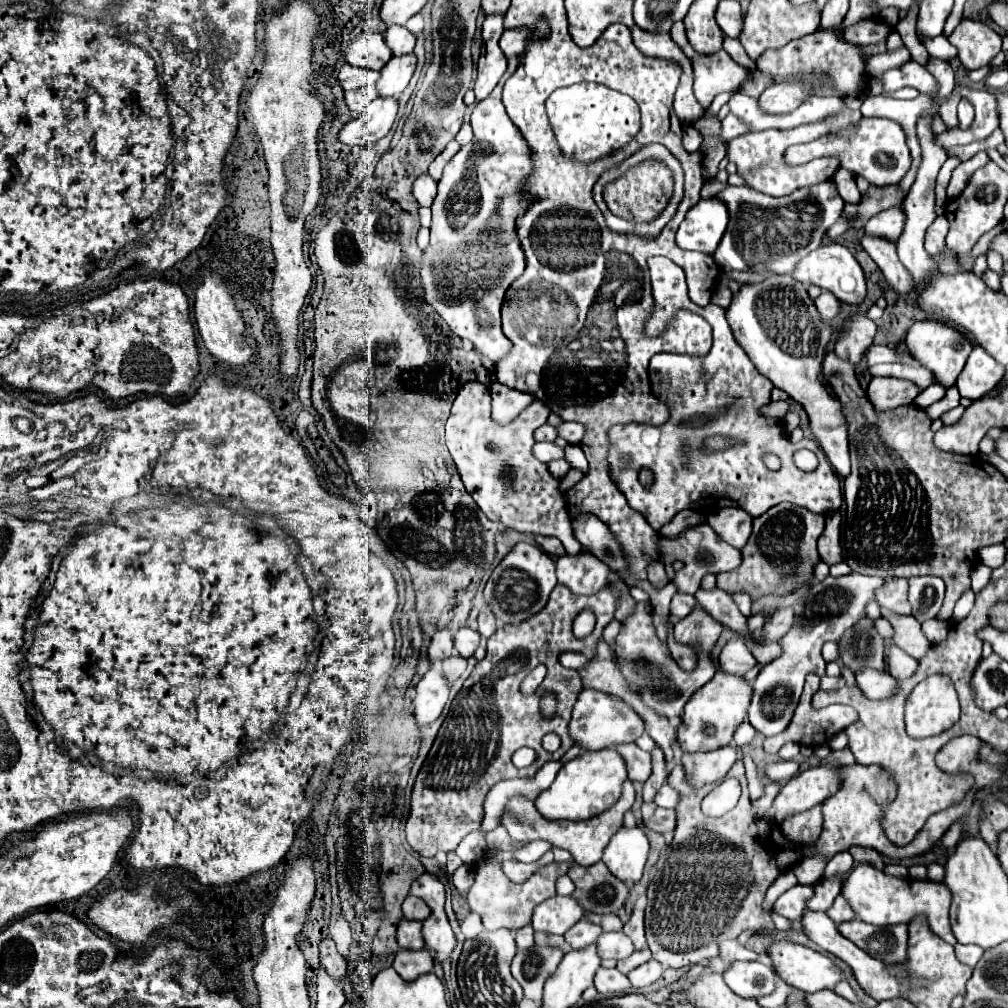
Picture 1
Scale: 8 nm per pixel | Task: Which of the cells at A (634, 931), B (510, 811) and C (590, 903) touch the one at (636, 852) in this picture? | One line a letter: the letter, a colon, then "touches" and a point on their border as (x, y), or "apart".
A: apart
B: touches (609, 842)
C: touches (611, 873)

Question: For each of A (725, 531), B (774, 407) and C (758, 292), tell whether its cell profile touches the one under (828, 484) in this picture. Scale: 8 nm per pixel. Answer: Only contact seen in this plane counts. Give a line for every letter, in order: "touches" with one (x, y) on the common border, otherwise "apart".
A: touches (741, 508)
B: touches (767, 415)
C: touches (745, 351)

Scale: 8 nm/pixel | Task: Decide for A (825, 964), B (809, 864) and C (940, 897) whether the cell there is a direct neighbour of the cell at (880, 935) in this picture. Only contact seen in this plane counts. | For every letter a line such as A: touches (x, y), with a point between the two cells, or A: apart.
A: apart
B: apart
C: touches (879, 926)

